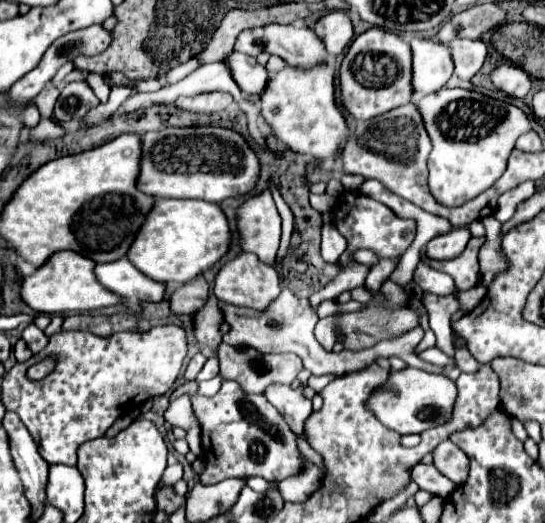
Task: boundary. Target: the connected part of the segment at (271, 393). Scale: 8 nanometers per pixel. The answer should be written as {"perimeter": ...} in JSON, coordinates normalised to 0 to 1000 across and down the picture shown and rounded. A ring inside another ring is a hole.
{"perimeter":[[[501,734],[486,746],[486,761],[519,792],[519,799],[530,807],[534,822],[560,841],[556,830],[556,807],[567,799],[571,784],[571,765],[556,761],[552,746],[538,746],[534,738],[523,734]]]}

